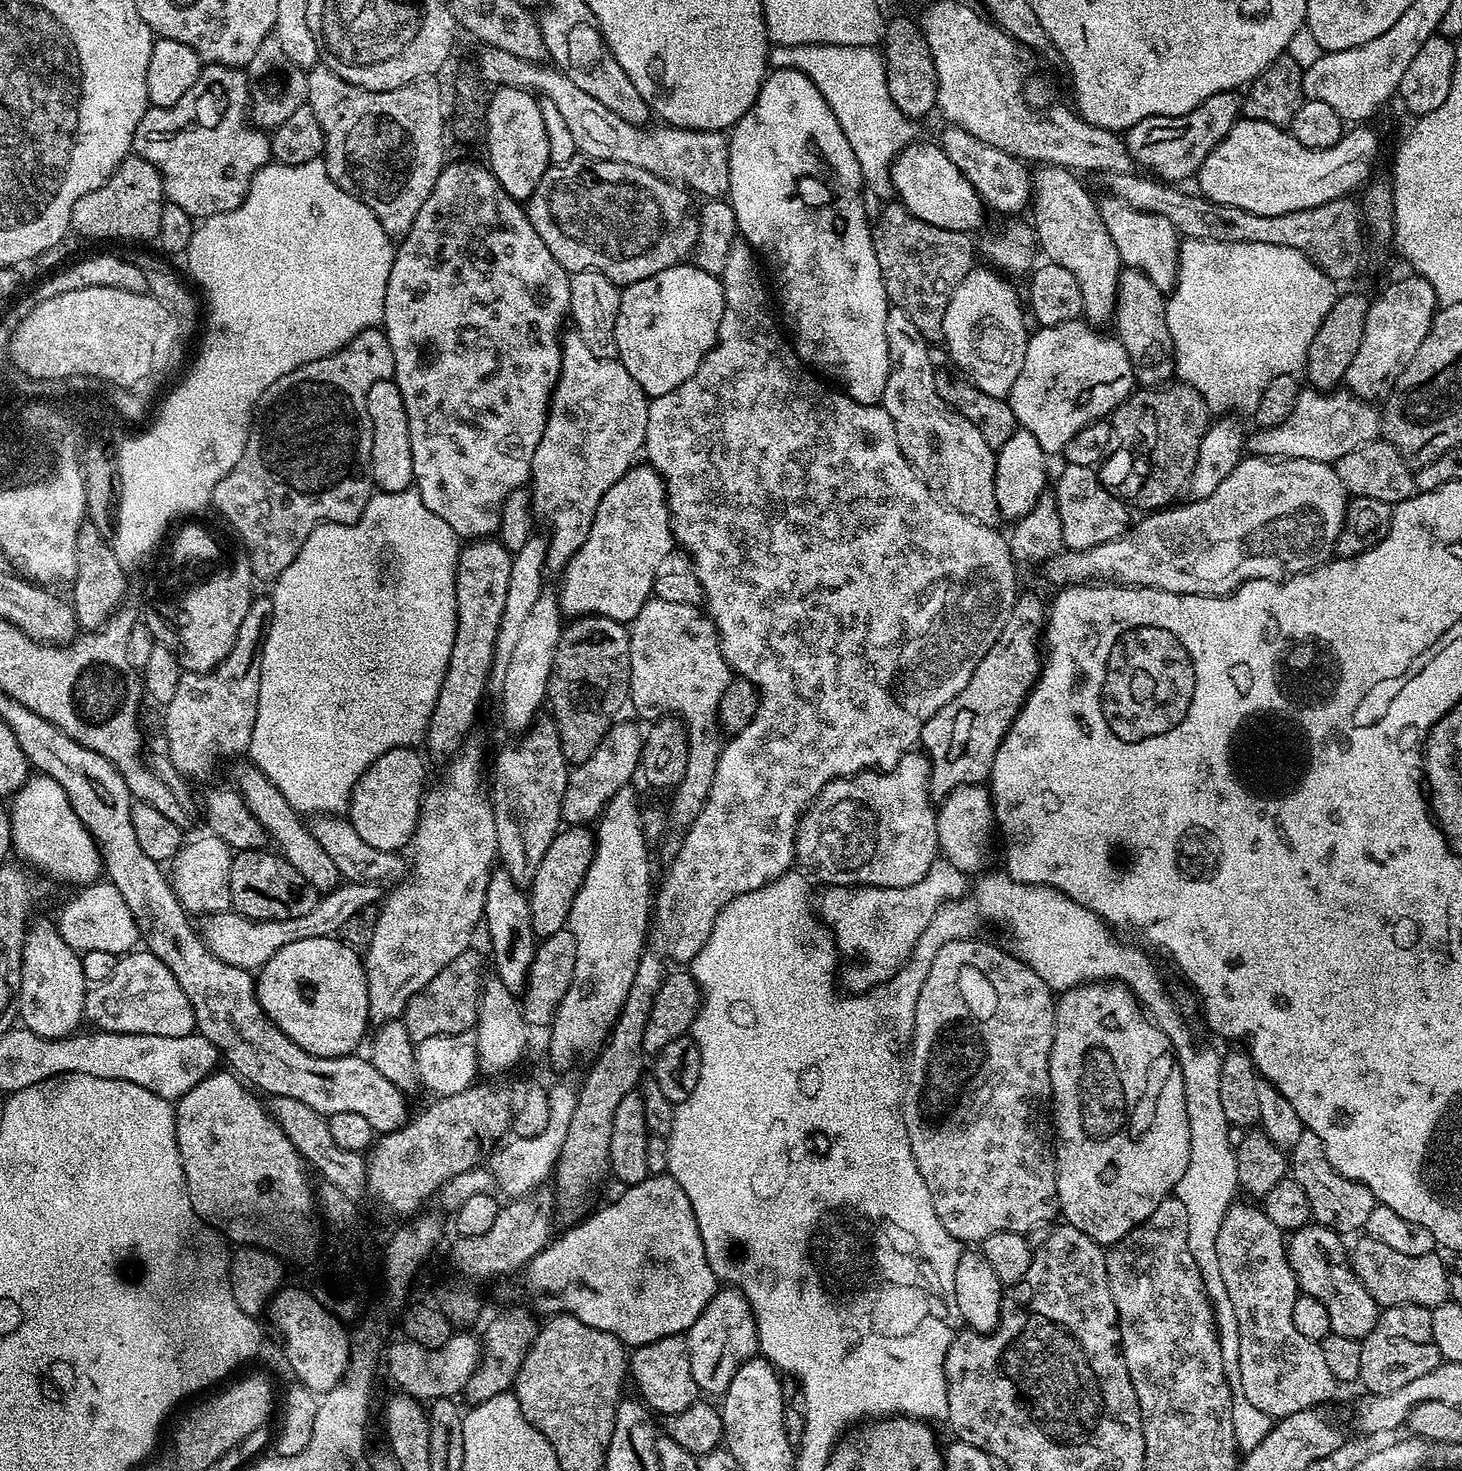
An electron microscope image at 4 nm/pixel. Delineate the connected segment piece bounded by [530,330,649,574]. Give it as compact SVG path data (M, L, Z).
M575 330L563 333L560 345L560 376L552 390L548 421L542 430L542 442L538 442L538 450L534 450L530 481L535 515L552 524L552 533L547 533L546 536L546 568L549 573L563 573L572 555L582 546L582 542L586 542L590 534L590 526L594 522L598 502L602 502L602 494L606 494L606 490L610 490L610 486L614 486L614 482L618 482L618 478L625 476L629 468L637 463L646 438L648 401L649 397L645 396L638 382L630 378L626 366L622 366L619 359L598 358L598 354L593 354L586 347L586 342L582 342Z

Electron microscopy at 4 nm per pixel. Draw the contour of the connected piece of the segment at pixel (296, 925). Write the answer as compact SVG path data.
M344 882L333 892L323 893L317 899L314 910L302 914L302 918L251 920L238 911L229 910L215 912L213 916L207 917L203 921L205 924L199 925L198 931L204 938L204 945L222 962L239 968L259 970L275 952L282 950L282 946L290 946L290 942L302 942L302 938L336 936L339 928L350 923L367 904L375 905L381 899L380 890L380 884Z

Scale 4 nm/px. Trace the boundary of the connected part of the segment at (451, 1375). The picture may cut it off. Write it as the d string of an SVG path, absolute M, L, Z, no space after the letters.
M456 1332L438 1348L423 1347L409 1340L401 1341L387 1349L388 1370L399 1391L421 1402L457 1397L458 1392L463 1393L467 1389L473 1372L480 1364L482 1344L477 1335Z

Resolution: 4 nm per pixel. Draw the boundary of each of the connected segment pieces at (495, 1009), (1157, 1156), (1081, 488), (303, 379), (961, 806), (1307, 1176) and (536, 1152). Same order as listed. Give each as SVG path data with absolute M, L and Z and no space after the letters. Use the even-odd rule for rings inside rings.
M494 974L485 979L480 994L480 1005L476 1015L476 1049L480 1055L479 1071L485 1077L496 1078L499 1072L508 1072L523 1056L528 1048L528 1032L530 1025L524 1017L524 1009L517 993L506 990L502 982Z
M1093 982L1081 984L1079 988L1069 988L1067 992L1059 993L1056 1002L1056 1033L1054 1046L1050 1054L1050 1086L1052 1087L1052 1110L1054 1113L1054 1136L1058 1143L1056 1149L1056 1185L1060 1206L1059 1215L1067 1224L1082 1230L1094 1242L1101 1246L1117 1244L1130 1230L1134 1230L1154 1210L1158 1204L1175 1193L1178 1178L1186 1174L1186 1162L1190 1162L1190 1122L1186 1118L1186 1094L1184 1079L1180 1065L1176 1063L1176 1050L1170 1038L1162 1034L1157 1024L1148 1018L1136 996L1128 989L1127 984L1119 982Z
M1065 463L1060 477L1055 477L1054 495L1058 506L1058 518L1062 518L1062 538L1064 548L1089 548L1102 542L1118 538L1130 527L1128 520L1129 505L1121 500L1115 491L1112 492L1096 477L1096 468L1074 466Z
M377 326L367 328L362 334L355 336L345 348L339 348L334 354L298 366L290 374L278 378L278 382L274 382L260 396L260 401L254 409L248 441L244 447L242 458L238 458L238 466L234 466L234 470L230 470L230 474L226 474L226 478L222 478L222 482L218 482L218 486L214 486L211 502L211 507L220 513L223 520L230 522L230 526L239 534L244 549L248 551L252 575L257 581L275 581L276 577L282 574L282 570L286 570L286 566L290 566L290 562L294 562L298 550L302 550L306 538L319 524L352 524L366 510L368 500L374 494L372 471L370 470L372 423L370 414L366 410L366 394L370 394L370 386L374 386L374 382L391 380L395 375L394 350L390 350L390 342L386 338L383 327Z
M967 784L950 795L943 797L936 808L936 825L938 826L938 842L940 843L940 856L950 861L955 868L966 874L979 873L988 860L988 851L992 848L992 832L997 831L996 810L992 806L992 793L984 784Z
M1307 1130L1298 1138L1298 1143L1287 1153L1290 1165L1290 1176L1298 1182L1298 1186L1302 1186L1302 1190L1306 1193L1306 1199L1310 1201L1310 1210L1312 1211L1312 1219L1317 1224L1326 1226L1330 1230L1341 1234L1347 1232L1360 1232L1363 1229L1366 1218L1370 1218L1370 1210L1374 1210L1376 1199L1374 1194L1361 1184L1359 1180L1351 1180L1342 1174L1338 1174L1338 1170L1334 1166L1330 1166L1330 1158L1326 1158L1326 1150L1322 1146L1322 1138L1318 1138L1318 1134Z
M560 1080L556 1085L551 1085L548 1088L550 1119L546 1122L546 1130L542 1130L542 1134L534 1134L534 1138L516 1136L509 1139L503 1145L505 1148L493 1158L490 1171L495 1185L505 1192L505 1197L527 1196L549 1183L562 1154L562 1142L566 1142L566 1133L570 1130L570 1118L574 1118L574 1106L578 1106L577 1091L577 1085L568 1080Z

